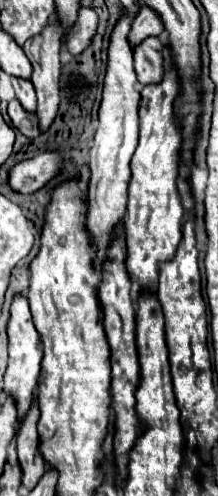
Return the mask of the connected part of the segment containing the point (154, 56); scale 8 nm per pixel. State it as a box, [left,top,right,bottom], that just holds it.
[134,37,162,85]

